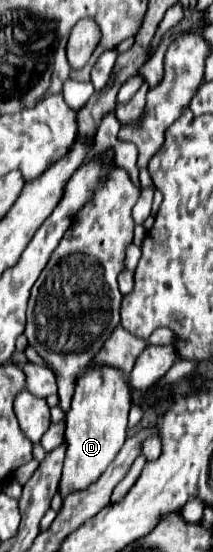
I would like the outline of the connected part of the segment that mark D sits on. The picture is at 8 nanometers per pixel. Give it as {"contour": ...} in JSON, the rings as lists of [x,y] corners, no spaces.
{"contour":[[[94,367],[76,381],[72,407],[66,413],[66,457],[60,479],[62,497],[88,489],[114,461],[126,441],[128,411],[130,393],[122,371],[114,367]]]}

